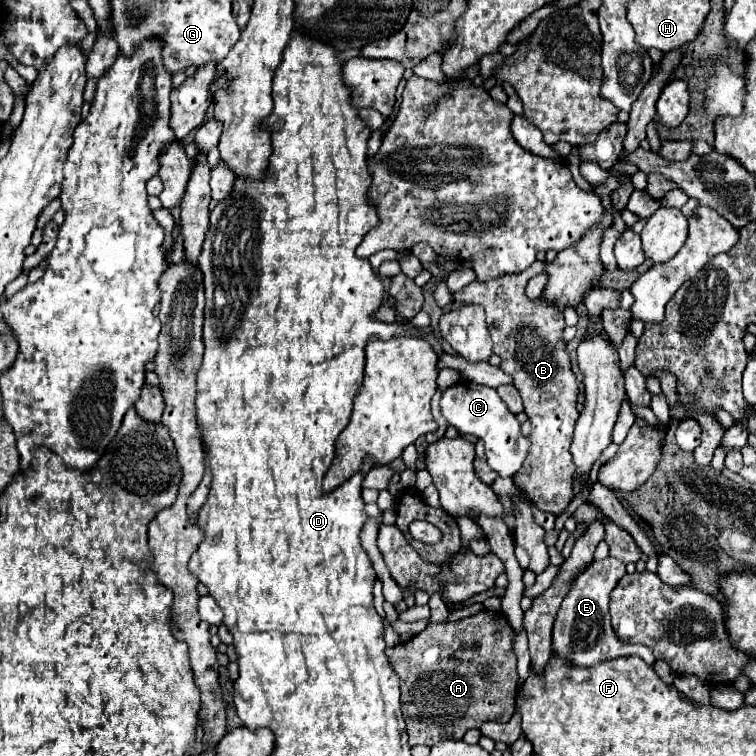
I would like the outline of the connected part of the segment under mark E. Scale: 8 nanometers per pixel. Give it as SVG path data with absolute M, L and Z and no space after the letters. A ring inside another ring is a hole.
M607 558L607 560L595 560L583 574L577 576L571 592L565 596L555 626L553 626L553 652L573 664L579 666L591 666L597 662L605 662L611 658L621 656L641 656L649 666L655 662L655 656L651 648L643 644L625 644L617 638L617 634L611 628L611 616L609 616L609 594L617 586L617 582L625 576L625 562ZM597 630L595 636L591 632Z

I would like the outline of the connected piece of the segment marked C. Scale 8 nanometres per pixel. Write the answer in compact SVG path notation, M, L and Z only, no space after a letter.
M459 382L449 386L441 396L441 414L445 420L457 428L459 434L473 434L485 442L487 464L499 474L511 478L523 464L529 448L529 440L521 434L517 418L499 398L495 388L479 386L475 382Z

